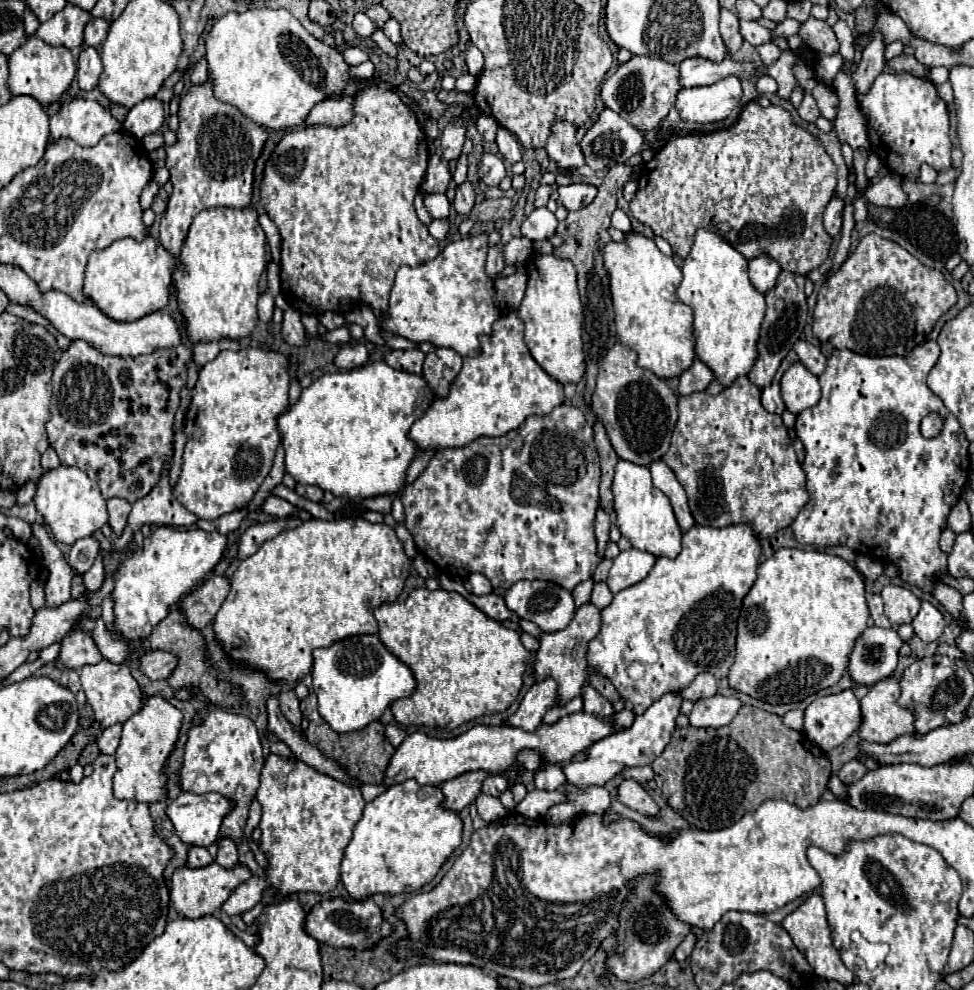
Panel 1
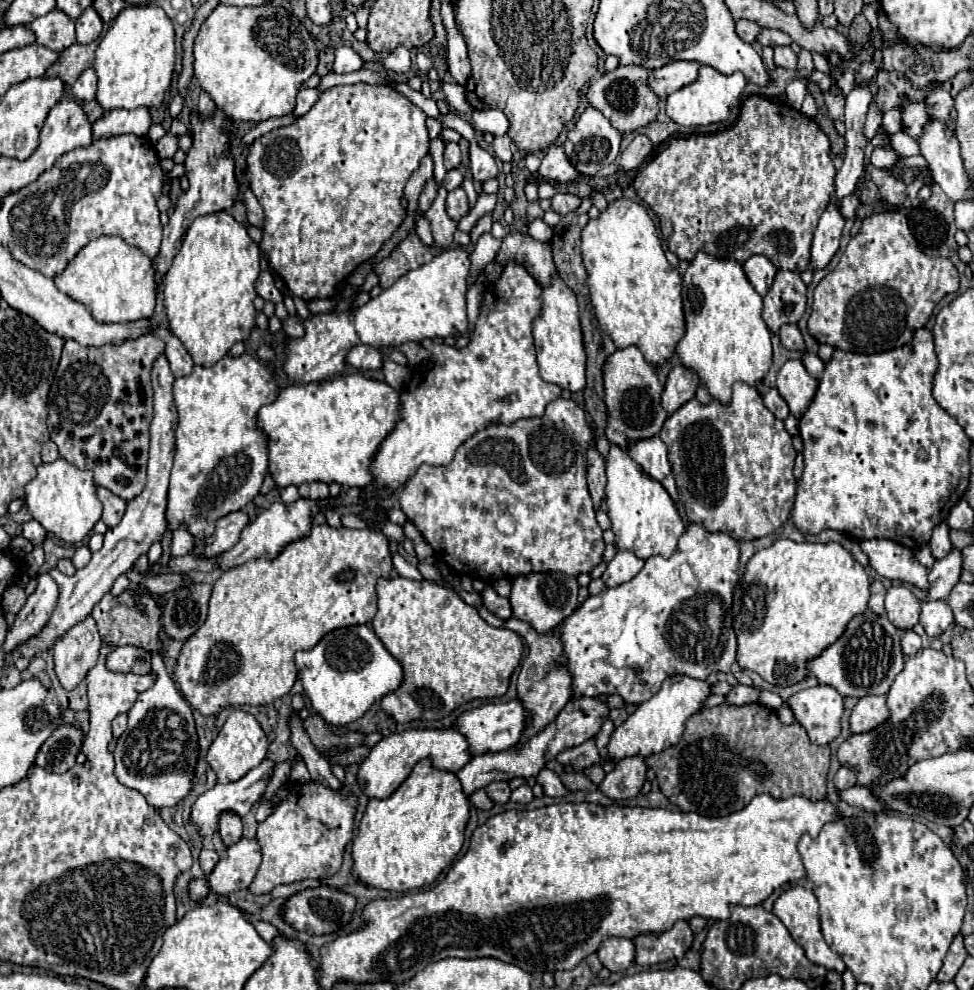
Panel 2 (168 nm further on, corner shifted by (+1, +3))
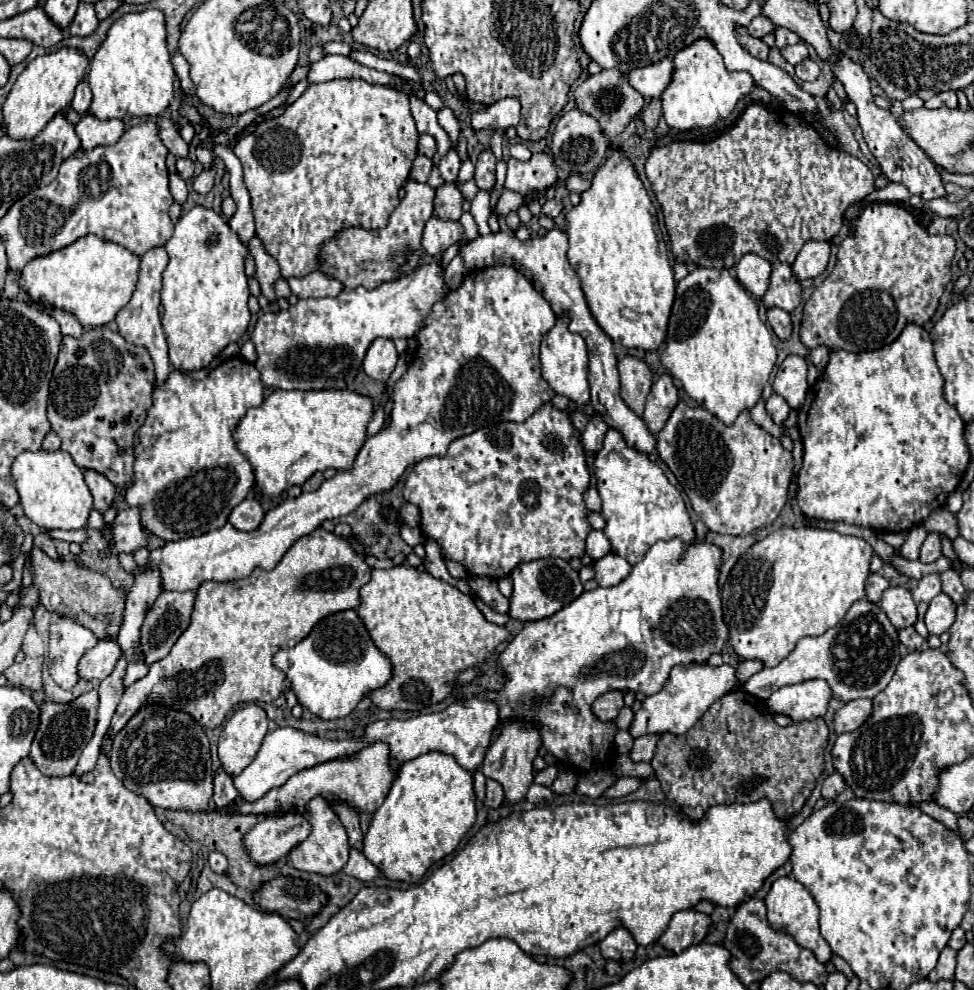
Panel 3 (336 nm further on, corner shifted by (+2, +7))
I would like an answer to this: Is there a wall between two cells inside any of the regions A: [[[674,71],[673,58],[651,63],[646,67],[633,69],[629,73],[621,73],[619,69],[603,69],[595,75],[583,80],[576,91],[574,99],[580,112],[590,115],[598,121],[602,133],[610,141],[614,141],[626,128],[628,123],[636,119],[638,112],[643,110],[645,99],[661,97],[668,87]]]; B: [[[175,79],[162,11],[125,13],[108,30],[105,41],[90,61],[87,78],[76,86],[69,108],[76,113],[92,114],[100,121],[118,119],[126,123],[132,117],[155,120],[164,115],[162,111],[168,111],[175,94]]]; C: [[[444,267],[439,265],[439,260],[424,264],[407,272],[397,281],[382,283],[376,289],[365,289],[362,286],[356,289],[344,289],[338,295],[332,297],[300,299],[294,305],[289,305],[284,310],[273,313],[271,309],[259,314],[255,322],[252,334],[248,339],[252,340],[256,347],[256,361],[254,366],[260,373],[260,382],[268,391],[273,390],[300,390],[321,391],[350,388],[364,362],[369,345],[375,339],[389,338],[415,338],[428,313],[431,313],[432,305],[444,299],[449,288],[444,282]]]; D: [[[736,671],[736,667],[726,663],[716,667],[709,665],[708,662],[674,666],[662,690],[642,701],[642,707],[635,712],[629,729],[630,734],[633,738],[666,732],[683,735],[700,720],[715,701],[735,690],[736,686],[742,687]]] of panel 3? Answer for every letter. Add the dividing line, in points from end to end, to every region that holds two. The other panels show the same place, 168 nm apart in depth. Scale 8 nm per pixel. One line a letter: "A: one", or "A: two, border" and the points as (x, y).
A: two, border (627, 74), (627, 82), (644, 99)
B: two, border (87, 78), (87, 85), (92, 95), (89, 113)
C: one
D: one

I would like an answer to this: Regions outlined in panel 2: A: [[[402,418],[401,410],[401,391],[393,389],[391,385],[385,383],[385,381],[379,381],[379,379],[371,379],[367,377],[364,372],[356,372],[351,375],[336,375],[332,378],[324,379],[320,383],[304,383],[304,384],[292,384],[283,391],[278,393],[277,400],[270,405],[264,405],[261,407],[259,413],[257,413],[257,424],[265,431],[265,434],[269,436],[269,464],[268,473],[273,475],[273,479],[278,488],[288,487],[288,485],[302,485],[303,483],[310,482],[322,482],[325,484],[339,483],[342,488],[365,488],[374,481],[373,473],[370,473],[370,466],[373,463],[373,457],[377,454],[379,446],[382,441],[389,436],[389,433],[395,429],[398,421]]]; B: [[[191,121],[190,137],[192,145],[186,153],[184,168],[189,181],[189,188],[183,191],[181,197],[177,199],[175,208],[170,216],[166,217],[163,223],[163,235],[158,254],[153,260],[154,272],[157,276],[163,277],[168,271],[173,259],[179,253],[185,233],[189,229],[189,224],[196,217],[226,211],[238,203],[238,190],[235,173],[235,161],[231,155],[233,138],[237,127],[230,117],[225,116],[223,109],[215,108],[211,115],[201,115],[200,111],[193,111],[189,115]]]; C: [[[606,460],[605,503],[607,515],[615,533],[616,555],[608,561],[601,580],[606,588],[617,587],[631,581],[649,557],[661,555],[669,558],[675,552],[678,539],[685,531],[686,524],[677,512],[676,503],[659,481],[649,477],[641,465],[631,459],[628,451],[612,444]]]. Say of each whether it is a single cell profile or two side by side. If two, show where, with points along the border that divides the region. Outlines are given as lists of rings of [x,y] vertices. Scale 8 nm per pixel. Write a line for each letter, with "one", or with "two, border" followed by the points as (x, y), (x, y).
A: one
B: one
C: two, border (617, 550), (632, 550), (644, 560)

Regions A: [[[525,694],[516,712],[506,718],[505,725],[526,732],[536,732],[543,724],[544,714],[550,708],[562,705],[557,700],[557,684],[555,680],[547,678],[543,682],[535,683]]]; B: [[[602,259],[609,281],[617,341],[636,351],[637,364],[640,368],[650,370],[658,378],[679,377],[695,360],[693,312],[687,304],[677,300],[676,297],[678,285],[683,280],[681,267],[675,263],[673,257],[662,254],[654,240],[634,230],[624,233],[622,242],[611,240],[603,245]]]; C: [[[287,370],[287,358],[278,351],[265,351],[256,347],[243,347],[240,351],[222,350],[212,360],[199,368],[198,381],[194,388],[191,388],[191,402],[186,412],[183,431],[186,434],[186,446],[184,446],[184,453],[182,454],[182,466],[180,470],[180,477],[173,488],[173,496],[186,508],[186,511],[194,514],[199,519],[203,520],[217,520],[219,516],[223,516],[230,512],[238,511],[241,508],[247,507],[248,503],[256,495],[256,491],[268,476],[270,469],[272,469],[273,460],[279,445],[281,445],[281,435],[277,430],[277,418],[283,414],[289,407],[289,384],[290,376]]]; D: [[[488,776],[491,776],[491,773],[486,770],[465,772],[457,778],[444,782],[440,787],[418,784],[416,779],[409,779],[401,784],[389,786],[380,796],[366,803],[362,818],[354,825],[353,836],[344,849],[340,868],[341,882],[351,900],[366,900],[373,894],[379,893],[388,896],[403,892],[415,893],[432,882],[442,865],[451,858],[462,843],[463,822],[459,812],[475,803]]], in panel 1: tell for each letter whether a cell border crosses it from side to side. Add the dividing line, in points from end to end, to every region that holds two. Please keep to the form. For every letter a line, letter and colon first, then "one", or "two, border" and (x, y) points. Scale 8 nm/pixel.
A: one
B: one
C: one
D: two, border (440, 787), (444, 796), (443, 804), (448, 809), (458, 812)

